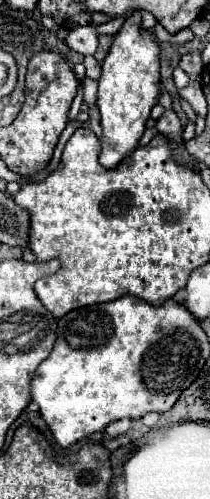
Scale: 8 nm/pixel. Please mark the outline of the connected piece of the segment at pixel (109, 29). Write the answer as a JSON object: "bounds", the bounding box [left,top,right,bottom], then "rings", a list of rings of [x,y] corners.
{"bounds":[95,17,124,35],"rings":[[[124,17],[112,18],[109,22],[101,25],[95,25],[98,34],[103,35],[115,35],[122,24],[124,23]]]}

